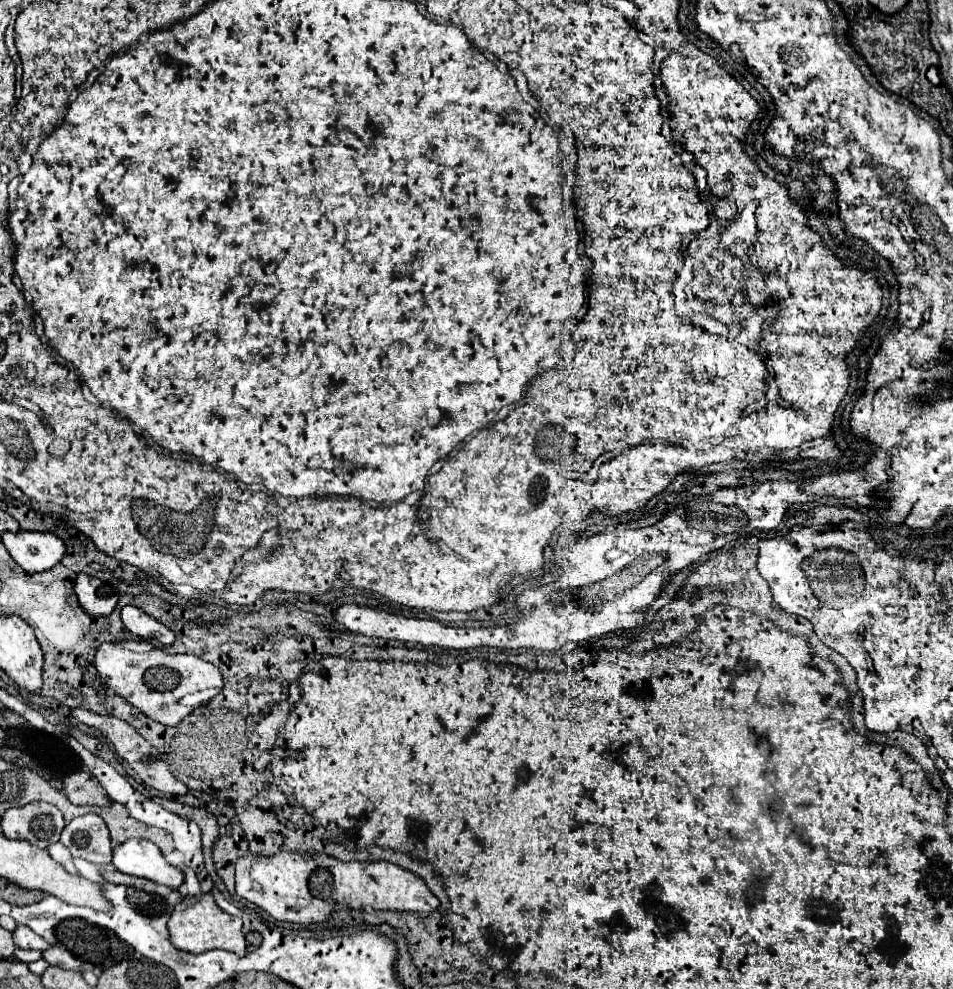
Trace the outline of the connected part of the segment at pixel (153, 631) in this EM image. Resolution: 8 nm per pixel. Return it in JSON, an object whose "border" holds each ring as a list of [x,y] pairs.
{"border":[[[125,606],[121,610],[121,620],[129,632],[141,636],[143,640],[157,640],[163,646],[171,646],[175,640],[175,634],[165,624],[135,606]]]}

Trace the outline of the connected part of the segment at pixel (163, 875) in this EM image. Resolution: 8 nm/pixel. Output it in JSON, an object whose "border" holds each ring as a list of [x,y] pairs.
{"border":[[[129,838],[123,844],[117,844],[113,848],[113,866],[123,874],[147,878],[175,890],[183,884],[181,870],[167,864],[159,846],[151,840]]]}

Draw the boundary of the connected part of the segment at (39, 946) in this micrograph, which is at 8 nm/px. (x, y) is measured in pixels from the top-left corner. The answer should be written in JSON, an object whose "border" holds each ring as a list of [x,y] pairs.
{"border":[[[17,924],[17,928],[13,930],[13,942],[17,948],[35,948],[35,950],[45,950],[49,944],[37,936],[31,928],[23,926],[23,924]]]}

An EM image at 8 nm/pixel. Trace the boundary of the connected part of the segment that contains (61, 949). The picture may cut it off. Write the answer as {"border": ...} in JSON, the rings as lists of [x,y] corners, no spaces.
{"border":[[[51,946],[43,952],[43,958],[53,964],[53,966],[59,966],[59,968],[67,968],[67,970],[79,970],[81,968],[81,960],[77,956],[73,956],[65,946]]]}

